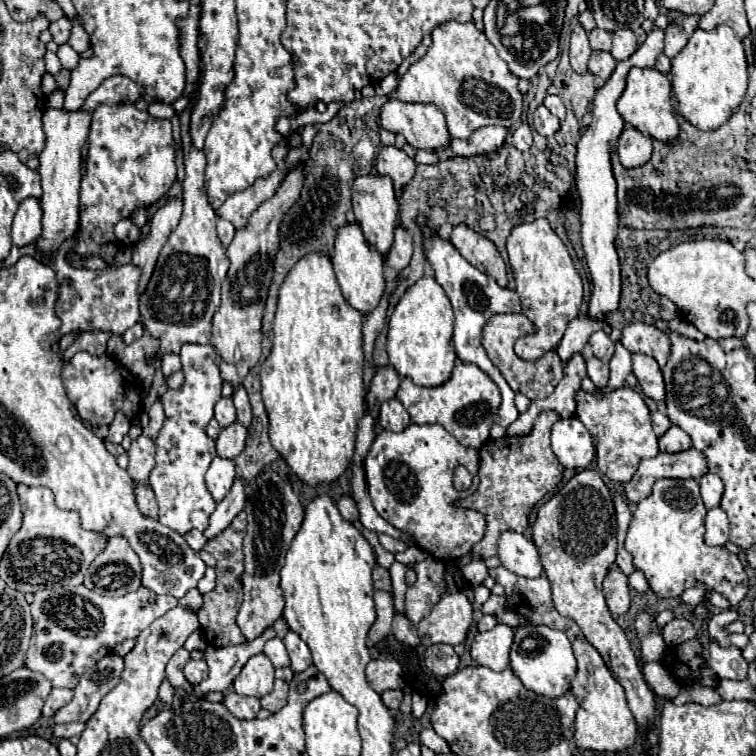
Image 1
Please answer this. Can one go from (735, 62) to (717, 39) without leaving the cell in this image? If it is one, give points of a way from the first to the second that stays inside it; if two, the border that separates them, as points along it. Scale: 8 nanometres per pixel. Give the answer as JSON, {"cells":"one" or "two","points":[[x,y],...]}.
{"cells":"one","points":[[730,60]]}

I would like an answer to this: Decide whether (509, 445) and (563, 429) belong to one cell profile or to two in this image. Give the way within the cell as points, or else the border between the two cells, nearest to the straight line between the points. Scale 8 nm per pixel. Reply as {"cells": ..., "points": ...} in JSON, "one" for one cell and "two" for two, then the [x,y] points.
{"cells":"two","points":[[561,417],[552,426],[550,440],[552,450],[554,451],[556,458],[560,461],[560,464],[563,466],[563,469]]}

